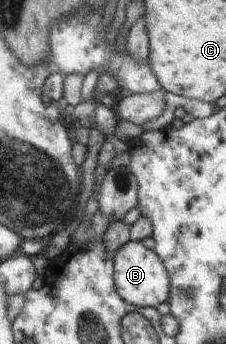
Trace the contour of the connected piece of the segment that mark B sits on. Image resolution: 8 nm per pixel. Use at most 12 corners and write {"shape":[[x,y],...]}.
{"shape":[[133,240],[114,253],[114,284],[144,308],[167,301],[169,274]]}

